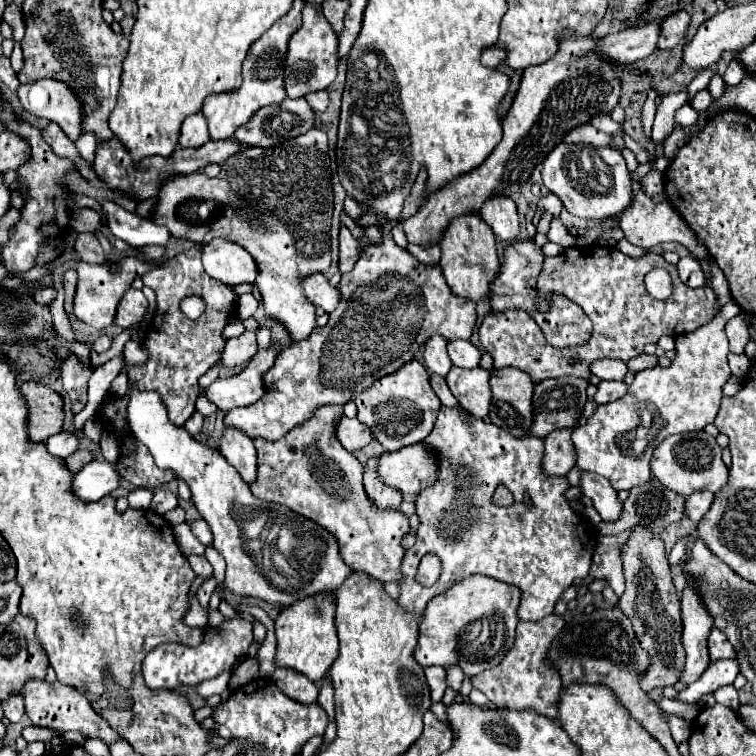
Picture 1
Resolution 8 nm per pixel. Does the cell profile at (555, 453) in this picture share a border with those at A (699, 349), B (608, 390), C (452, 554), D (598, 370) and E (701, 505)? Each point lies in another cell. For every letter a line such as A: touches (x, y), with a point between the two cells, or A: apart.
A: touches (574, 445)
B: apart
C: touches (541, 463)
D: apart
E: apart

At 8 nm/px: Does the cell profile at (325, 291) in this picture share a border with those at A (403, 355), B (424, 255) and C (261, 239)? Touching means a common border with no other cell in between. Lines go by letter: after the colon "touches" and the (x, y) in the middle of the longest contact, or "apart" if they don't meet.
A: touches (340, 300)
B: apart
C: touches (304, 289)

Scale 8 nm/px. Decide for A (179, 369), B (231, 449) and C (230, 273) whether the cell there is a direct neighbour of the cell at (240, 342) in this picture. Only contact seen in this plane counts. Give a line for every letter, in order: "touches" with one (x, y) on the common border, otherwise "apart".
A: touches (222, 351)
B: apart
C: apart

